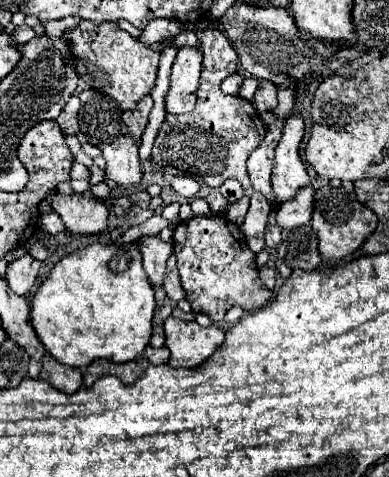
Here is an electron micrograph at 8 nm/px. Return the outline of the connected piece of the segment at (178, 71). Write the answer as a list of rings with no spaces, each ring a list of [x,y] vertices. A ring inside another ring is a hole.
[[[181,46],[171,72],[171,88],[165,96],[165,110],[169,114],[183,114],[195,108],[197,84],[201,74],[203,54],[197,48]]]

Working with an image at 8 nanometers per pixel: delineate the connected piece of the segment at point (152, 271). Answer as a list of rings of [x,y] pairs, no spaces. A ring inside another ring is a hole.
[[[145,236],[141,240],[141,252],[143,252],[143,268],[151,280],[153,286],[163,286],[165,280],[165,262],[173,254],[171,244],[163,242],[159,236]]]

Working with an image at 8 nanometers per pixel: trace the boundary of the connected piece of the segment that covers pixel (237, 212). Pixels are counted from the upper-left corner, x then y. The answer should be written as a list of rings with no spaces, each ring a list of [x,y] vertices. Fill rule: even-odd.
[[[243,196],[241,200],[233,202],[233,204],[227,208],[227,216],[229,216],[229,220],[231,220],[233,224],[241,226],[241,224],[243,224],[243,220],[245,220],[247,210],[249,210],[249,198],[247,198],[247,196]]]

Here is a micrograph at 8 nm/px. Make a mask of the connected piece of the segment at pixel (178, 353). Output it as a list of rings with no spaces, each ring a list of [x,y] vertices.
[[[173,316],[165,320],[165,346],[171,350],[169,366],[173,368],[197,368],[223,340],[225,332],[217,326],[203,328],[197,322],[177,320]]]

